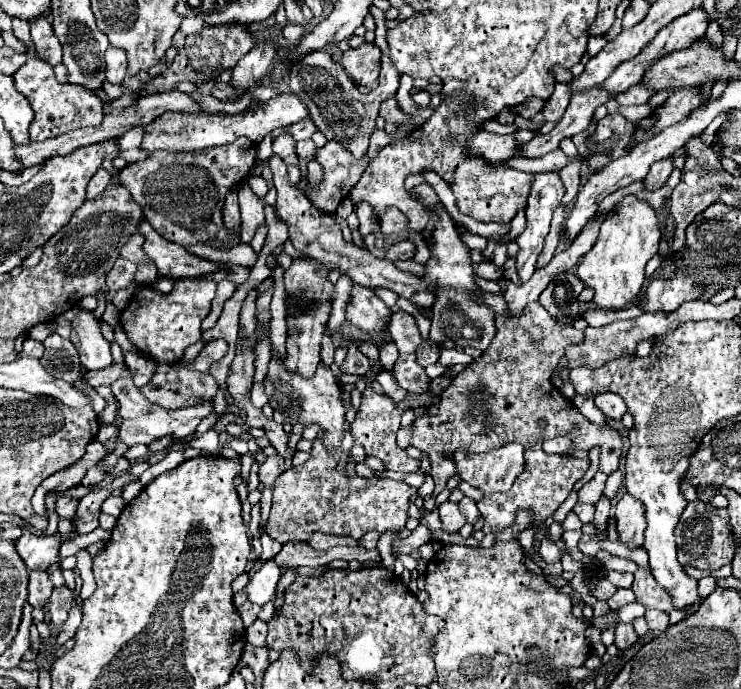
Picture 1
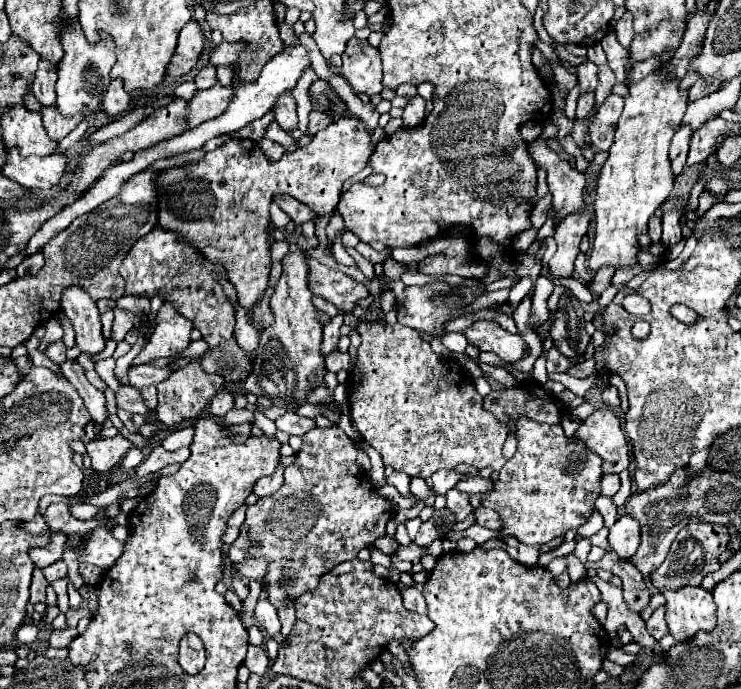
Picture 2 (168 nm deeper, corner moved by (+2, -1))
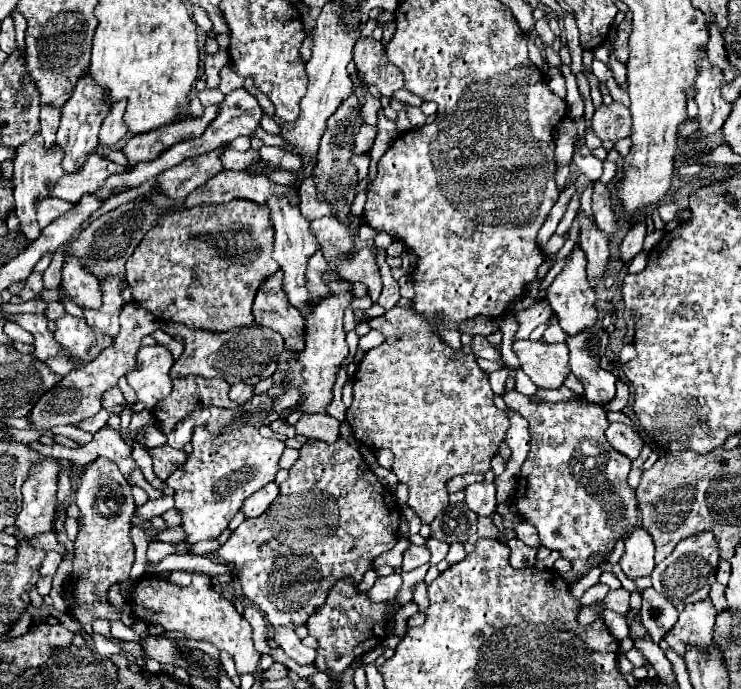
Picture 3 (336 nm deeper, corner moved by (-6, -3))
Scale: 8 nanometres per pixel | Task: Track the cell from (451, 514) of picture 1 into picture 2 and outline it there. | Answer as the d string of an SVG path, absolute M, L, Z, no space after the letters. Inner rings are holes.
M452 488L448 494L446 494L446 508L454 512L456 520L464 520L470 512L472 512L472 506L470 506L470 496L466 492L460 492L456 488Z

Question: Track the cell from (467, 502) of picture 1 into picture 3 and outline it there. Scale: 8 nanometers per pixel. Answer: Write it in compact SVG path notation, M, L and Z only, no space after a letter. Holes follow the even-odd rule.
M522 520L522 522L514 522L514 532L516 532L516 538L518 538L518 540L522 540L524 544L540 548L536 528L532 528L528 522L524 522L524 520Z

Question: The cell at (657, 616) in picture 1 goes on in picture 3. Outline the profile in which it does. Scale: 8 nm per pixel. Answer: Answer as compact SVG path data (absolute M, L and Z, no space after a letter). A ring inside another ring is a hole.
M710 598L688 604L678 616L678 622L672 626L672 630L666 632L664 640L680 656L684 656L686 644L708 646L712 640L714 618L716 618L716 608L710 604Z

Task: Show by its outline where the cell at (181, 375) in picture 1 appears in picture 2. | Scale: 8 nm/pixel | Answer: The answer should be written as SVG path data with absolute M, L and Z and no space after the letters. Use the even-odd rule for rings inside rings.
M120 386L116 392L116 406L126 410L126 412L132 412L132 414L140 414L140 416L150 416L152 412L146 410L144 406L144 400L140 396L140 390L132 388L132 386Z

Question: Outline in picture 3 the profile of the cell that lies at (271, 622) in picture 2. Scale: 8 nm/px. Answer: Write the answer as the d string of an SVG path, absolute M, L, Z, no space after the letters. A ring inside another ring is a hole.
M284 626L274 628L274 640L298 664L312 664L312 660L316 656L316 650L314 648L306 648L292 628L284 628Z

